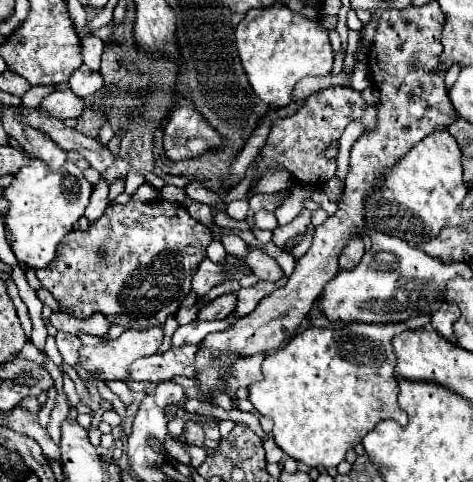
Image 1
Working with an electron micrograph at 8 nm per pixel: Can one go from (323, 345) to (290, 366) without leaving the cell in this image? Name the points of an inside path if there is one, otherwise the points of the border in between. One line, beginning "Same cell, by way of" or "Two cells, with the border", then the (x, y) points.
Same cell, by way of (305, 355), (293, 366)

